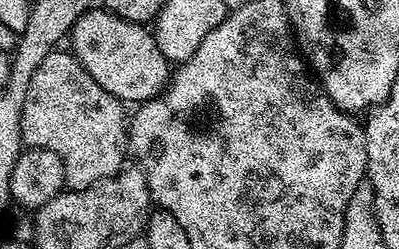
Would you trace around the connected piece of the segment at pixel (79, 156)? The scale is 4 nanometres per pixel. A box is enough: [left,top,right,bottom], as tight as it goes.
[21,51,129,189]

